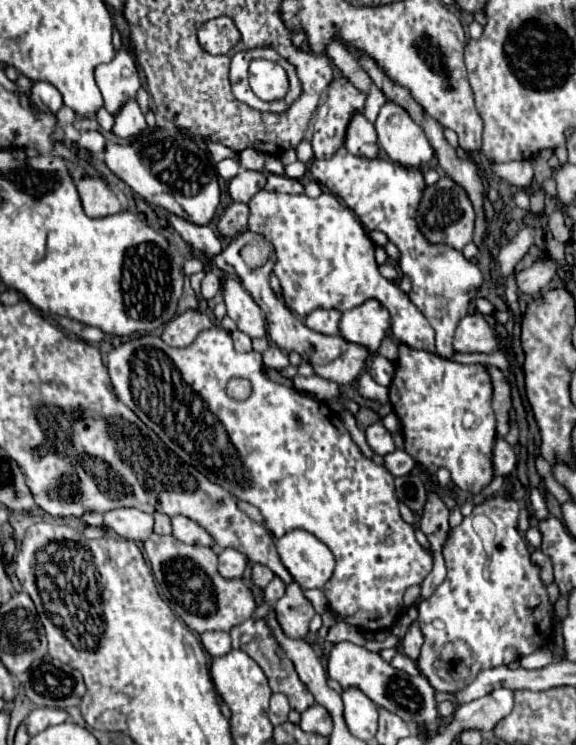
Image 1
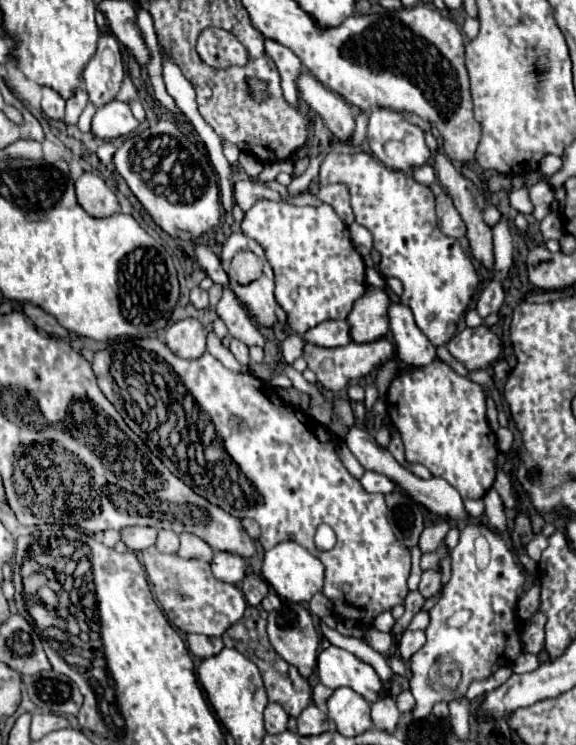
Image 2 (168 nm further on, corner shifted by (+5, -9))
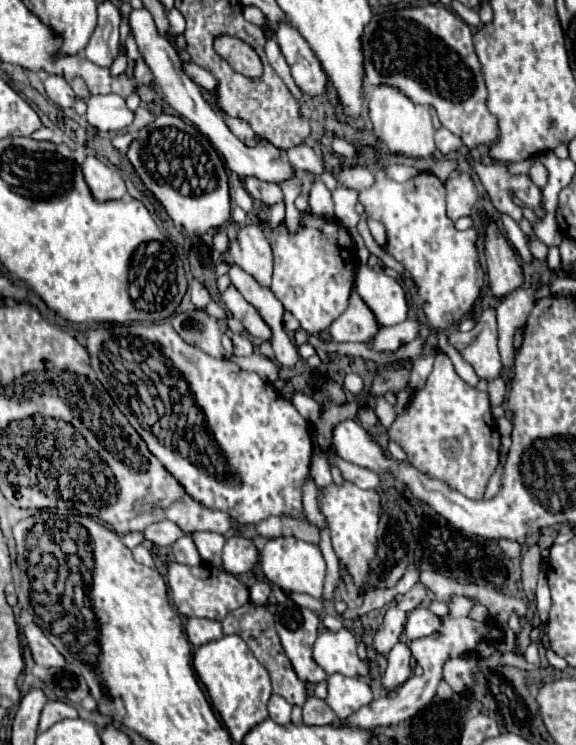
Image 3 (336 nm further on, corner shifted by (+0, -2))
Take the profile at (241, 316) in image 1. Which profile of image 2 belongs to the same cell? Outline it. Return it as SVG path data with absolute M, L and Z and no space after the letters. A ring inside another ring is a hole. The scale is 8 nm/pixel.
M224 288L222 300L216 306L218 316L224 320L224 324L228 326L228 332L242 340L246 346L264 346L264 336L258 330L258 326L250 320L250 316L246 314L244 306L238 302L238 298L234 296L234 292L230 288Z

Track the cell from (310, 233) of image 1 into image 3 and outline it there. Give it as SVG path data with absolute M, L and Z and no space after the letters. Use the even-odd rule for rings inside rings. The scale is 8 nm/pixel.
M261 211L263 229L273 249L271 291L283 303L283 307L299 319L303 331L309 335L319 335L327 331L329 325L347 309L349 293L355 281L353 241L343 225L311 213L301 215L297 235L287 233L285 225L271 231L265 217L267 213ZM343 253L349 253L349 257L343 257Z

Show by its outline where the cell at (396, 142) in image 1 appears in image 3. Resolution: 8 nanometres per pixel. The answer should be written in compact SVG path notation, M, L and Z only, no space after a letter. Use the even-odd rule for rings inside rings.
M377 85L369 93L369 117L373 123L375 135L387 145L391 153L401 153L407 157L433 157L435 147L435 129L431 123L431 113L423 105L415 105L405 93L391 85Z

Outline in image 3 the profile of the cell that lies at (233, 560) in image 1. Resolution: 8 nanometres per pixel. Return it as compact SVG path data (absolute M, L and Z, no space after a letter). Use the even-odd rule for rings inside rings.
M229 537L223 547L223 569L239 575L247 573L259 559L259 551L251 539L245 537Z

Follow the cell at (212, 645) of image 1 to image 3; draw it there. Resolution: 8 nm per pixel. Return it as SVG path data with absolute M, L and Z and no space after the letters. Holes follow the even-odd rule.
M189 617L187 619L185 633L187 633L193 647L199 647L199 645L203 645L207 641L215 641L215 639L223 637L223 629L221 629L219 621L199 619L199 617Z

